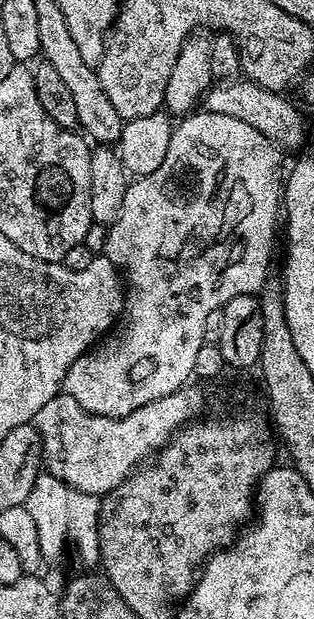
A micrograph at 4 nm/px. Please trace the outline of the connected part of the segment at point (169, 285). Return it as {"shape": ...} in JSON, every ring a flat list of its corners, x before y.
{"shape":[[195,111,183,116,174,126,172,140,168,142,168,152,164,155,164,163,152,171,152,175,135,177,126,186,124,203,120,207,120,215,108,228,105,256,120,270,124,278,124,320,117,331,111,332,102,338,97,345,87,349,68,371,62,380,64,392,84,411,92,415,104,415,105,417,123,417,136,407,144,407,144,403,152,403,156,399,164,399,164,395,172,395,177,389,187,384,186,380,194,377,196,367,196,351,204,344,204,319,209,312,228,303,228,299,236,299,236,295,261,294,267,280,266,271,270,267,270,251,274,243,274,228,280,225,280,202,284,197,284,177,278,174,282,169,283,150,275,145,272,139,268,139,256,131,256,127,248,127,240,119,232,119,232,115,216,115,205,111]]}

